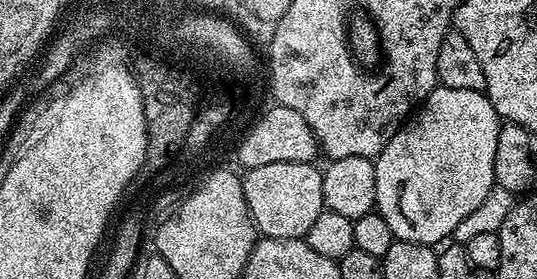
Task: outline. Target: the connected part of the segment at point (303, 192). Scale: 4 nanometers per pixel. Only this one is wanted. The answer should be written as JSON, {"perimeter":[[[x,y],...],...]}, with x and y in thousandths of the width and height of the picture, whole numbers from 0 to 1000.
{"perimeter":[[[518,577],[453,616],[454,703],[477,824],[493,857],[566,857],[603,753],[601,609],[587,581]]]}

